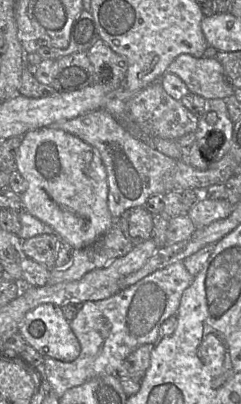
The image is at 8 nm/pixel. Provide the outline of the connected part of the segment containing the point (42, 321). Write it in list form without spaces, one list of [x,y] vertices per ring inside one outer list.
[[[45,303],[26,313],[18,332],[44,358],[71,362],[80,355],[79,340],[58,305]]]

